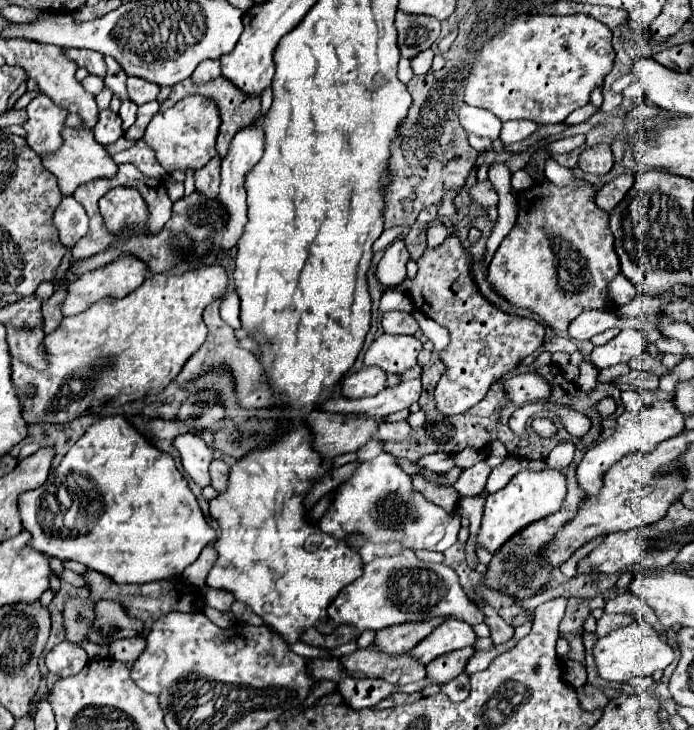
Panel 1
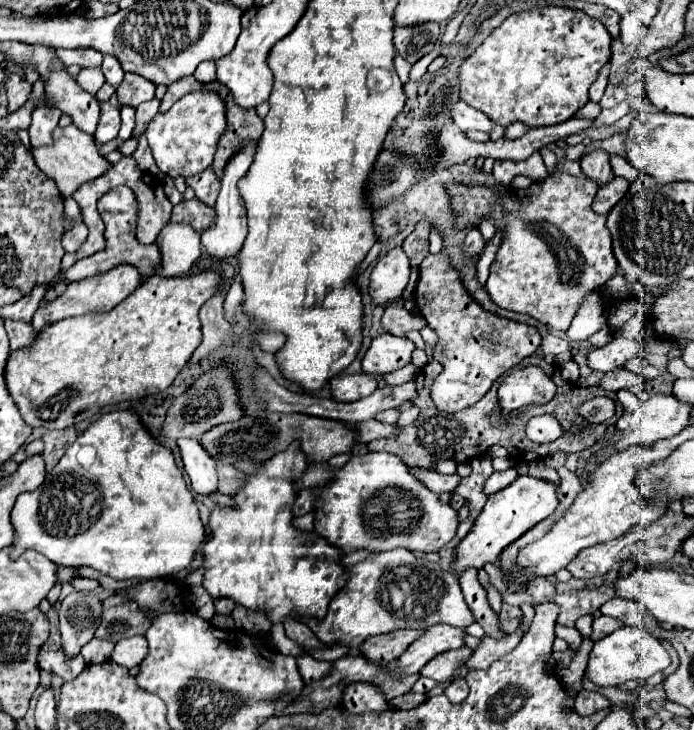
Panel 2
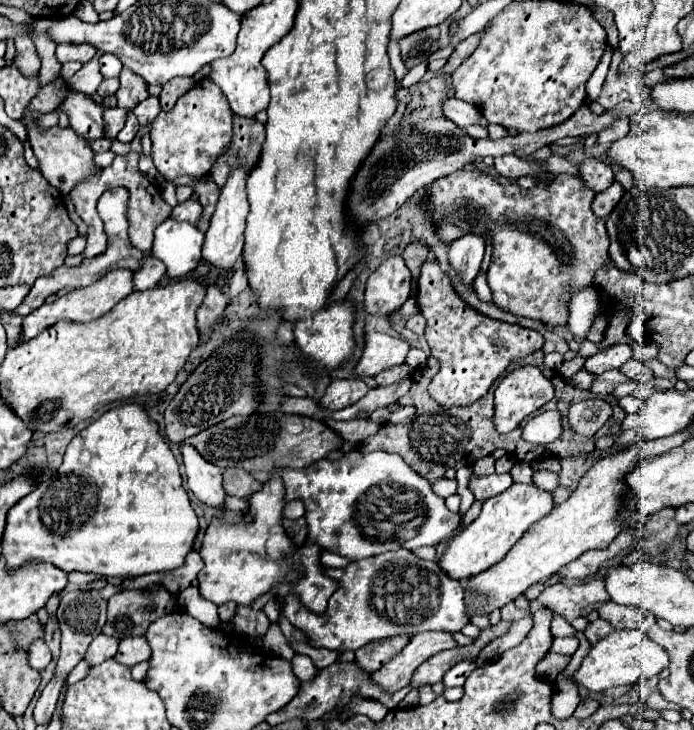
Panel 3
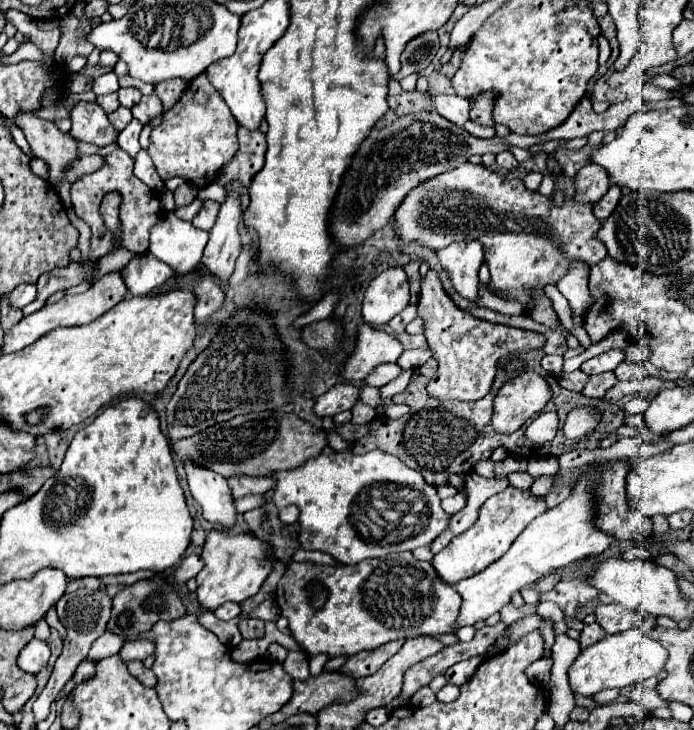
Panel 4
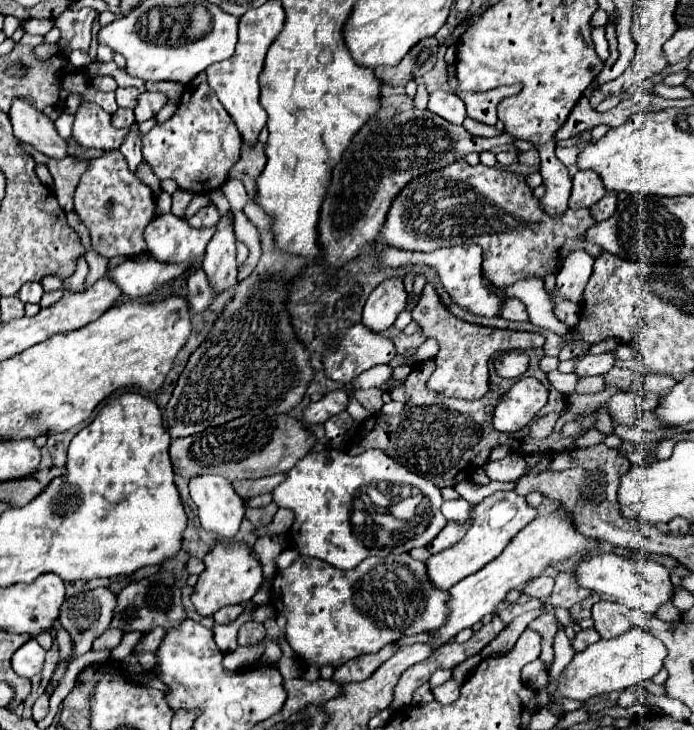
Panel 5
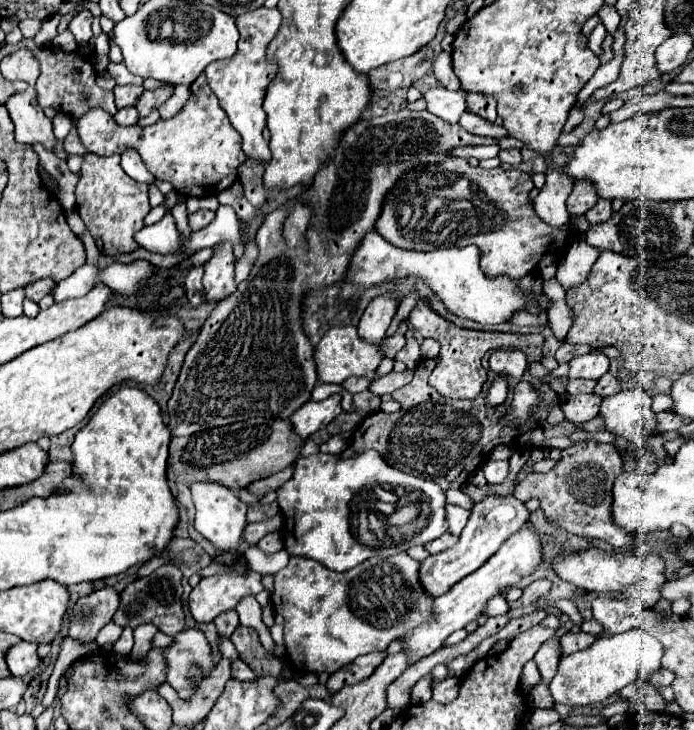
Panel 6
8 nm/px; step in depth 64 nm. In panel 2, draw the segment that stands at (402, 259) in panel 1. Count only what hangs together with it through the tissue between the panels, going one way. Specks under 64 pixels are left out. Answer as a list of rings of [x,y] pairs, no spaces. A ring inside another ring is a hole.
[[[402,248],[390,250],[370,274],[370,298],[376,306],[386,306],[402,298],[410,278],[410,262]]]

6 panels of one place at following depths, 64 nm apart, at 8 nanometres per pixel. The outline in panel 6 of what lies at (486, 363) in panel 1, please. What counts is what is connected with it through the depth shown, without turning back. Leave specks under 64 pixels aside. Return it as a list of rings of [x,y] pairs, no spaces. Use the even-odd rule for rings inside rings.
[[[418,302],[418,306],[408,316],[410,326],[424,338],[434,338],[440,342],[440,360],[430,376],[430,386],[436,388],[446,398],[476,398],[482,392],[486,382],[486,370],[482,368],[482,358],[490,350],[506,350],[506,348],[522,348],[522,346],[542,346],[542,334],[502,334],[502,332],[476,332],[456,328],[452,322],[446,322],[436,312],[428,308],[426,302]]]

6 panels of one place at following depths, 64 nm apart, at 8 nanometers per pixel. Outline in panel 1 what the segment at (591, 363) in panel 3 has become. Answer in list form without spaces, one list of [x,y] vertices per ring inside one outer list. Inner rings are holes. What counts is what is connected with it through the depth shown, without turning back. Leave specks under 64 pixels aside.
[[[622,330],[616,338],[612,338],[604,346],[596,346],[590,354],[590,360],[596,368],[610,368],[620,362],[630,362],[646,350],[646,336],[640,330]]]

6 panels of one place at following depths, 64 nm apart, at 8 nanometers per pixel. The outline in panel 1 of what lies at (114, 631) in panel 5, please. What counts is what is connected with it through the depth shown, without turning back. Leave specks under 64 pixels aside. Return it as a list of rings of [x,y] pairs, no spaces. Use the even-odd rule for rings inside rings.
[[[82,644],[82,648],[86,650],[86,654],[88,654],[88,658],[90,660],[102,660],[102,658],[106,658],[106,656],[110,656],[110,650],[108,650],[108,646],[98,646],[98,644]]]

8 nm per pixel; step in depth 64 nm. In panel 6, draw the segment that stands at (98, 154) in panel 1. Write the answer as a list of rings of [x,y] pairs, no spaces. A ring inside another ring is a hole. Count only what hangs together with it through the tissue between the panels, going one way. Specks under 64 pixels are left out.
[[[28,86],[24,92],[12,94],[4,106],[8,108],[10,118],[16,126],[14,134],[18,142],[28,142],[28,144],[40,142],[48,150],[54,148],[56,138],[52,132],[52,120],[46,118],[42,108],[38,106],[34,86]]]

